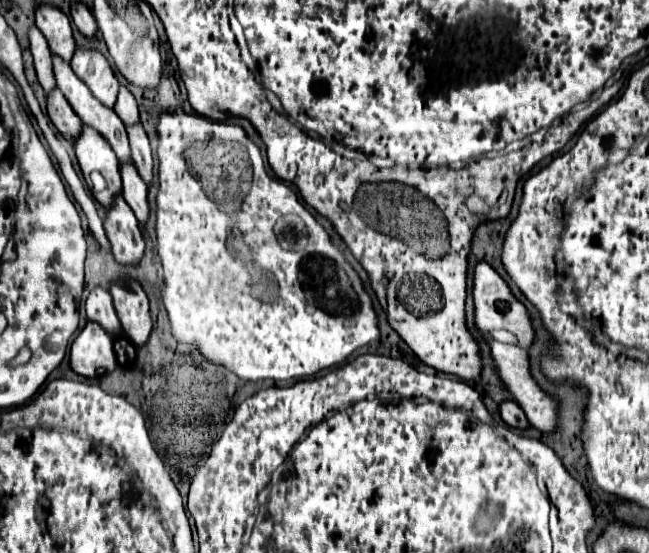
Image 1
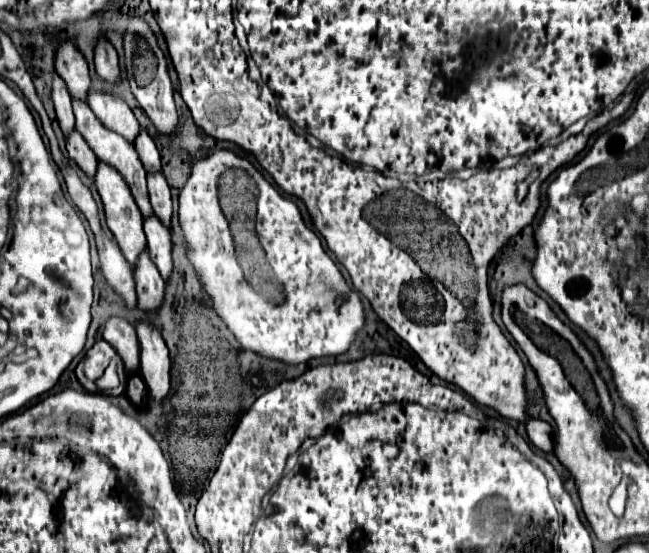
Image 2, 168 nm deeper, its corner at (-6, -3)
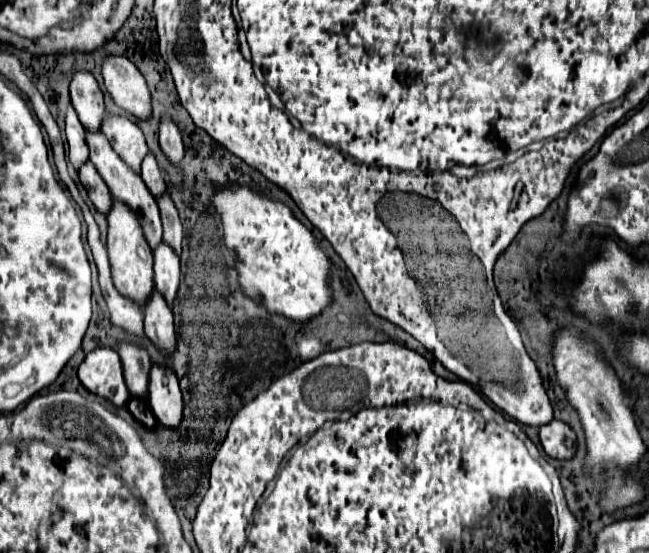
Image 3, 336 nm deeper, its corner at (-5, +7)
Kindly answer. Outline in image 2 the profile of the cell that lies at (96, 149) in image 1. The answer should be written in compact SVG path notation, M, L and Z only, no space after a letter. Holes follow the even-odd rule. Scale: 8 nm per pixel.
M100 162L98 164L98 174L96 174L96 188L98 188L98 194L102 198L102 204L104 204L104 214L106 214L106 224L118 244L118 248L122 250L122 256L126 258L126 262L134 268L134 262L138 260L138 254L142 254L146 250L146 236L144 236L144 230L142 230L142 214L124 182L124 178L114 170L110 168L108 164Z

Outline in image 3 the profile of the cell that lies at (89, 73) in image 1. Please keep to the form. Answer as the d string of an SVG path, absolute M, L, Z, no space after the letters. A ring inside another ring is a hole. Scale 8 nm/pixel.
M105 112L101 132L109 138L117 154L121 154L121 158L125 158L129 166L141 168L141 156L145 156L147 144L141 128L135 122L131 122L121 114Z

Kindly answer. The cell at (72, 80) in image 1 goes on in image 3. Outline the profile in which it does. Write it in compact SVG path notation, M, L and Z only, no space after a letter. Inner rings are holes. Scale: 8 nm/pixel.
M87 130L85 138L87 138L87 146L89 146L89 158L95 164L95 168L99 170L105 184L109 186L111 194L117 196L117 200L125 200L125 204L129 204L135 212L139 212L145 238L149 240L149 246L155 248L157 240L161 240L161 218L159 218L159 208L157 208L155 196L149 192L147 184L141 180L141 176L113 150L113 146L109 144L109 140L105 138L105 134L101 130Z

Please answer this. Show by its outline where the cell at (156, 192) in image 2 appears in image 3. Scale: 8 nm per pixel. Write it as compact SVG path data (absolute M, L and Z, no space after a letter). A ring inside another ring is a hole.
M165 190L161 196L157 196L157 204L161 210L161 220L163 220L163 240L173 244L173 250L179 254L181 240L183 240L183 228L181 228L177 208L169 196L169 190Z

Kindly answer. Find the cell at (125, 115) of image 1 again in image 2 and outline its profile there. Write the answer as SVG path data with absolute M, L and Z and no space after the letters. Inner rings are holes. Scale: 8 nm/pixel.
M140 130L138 138L134 142L134 148L136 148L136 152L138 152L140 160L142 160L142 166L144 166L144 170L148 174L154 174L154 170L158 170L158 172L162 170L162 166L160 166L160 152L158 152L154 140L148 136L146 130Z

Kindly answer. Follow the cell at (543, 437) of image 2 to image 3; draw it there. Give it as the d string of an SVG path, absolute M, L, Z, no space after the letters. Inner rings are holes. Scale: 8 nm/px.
M551 420L549 424L539 426L539 440L551 458L567 460L575 454L575 434L561 420Z

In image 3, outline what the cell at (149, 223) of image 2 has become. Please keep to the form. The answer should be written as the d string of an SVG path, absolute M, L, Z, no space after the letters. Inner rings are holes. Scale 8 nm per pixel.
M161 240L159 246L153 250L153 262L155 262L155 288L165 296L167 304L173 304L173 298L179 288L179 256L177 252Z

